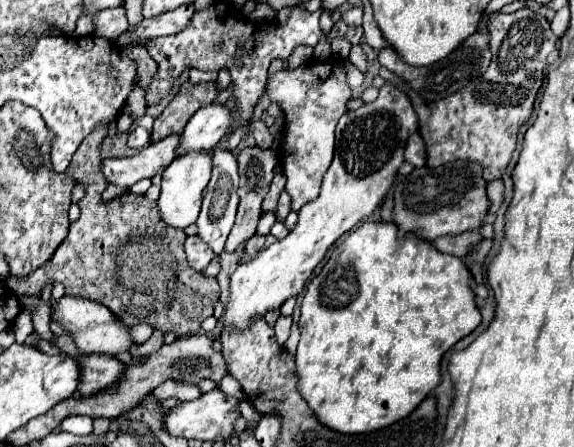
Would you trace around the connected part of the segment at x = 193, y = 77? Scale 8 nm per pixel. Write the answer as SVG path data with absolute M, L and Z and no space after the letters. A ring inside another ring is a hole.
M191 68L191 74L189 74L189 82L193 82L193 84L199 84L199 82L213 82L213 80L217 80L218 72L210 71L210 72L201 72L201 70L195 70L195 68Z

